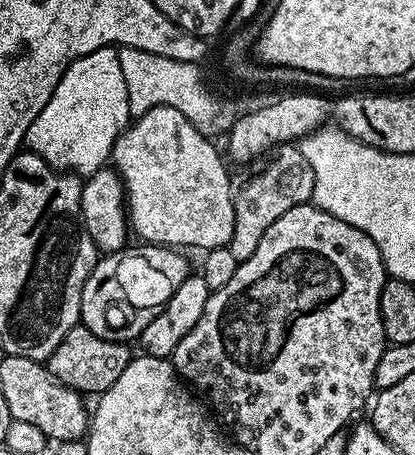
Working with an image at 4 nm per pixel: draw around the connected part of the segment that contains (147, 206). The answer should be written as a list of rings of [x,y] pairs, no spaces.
[[[160,105],[158,106],[158,108],[147,110],[147,112],[142,116],[136,117],[136,119],[134,119],[132,123],[130,123],[129,127],[126,128],[124,132],[122,132],[120,138],[115,142],[115,146],[113,147],[113,151],[111,153],[111,164],[112,167],[115,169],[117,175],[121,178],[122,188],[125,189],[125,202],[127,205],[128,227],[132,229],[132,231],[133,228],[135,231],[137,231],[137,236],[139,239],[146,240],[146,242],[149,244],[182,244],[182,246],[185,248],[201,248],[200,250],[208,250],[210,248],[224,248],[229,245],[229,243],[231,242],[231,230],[235,230],[235,206],[233,205],[233,193],[235,191],[235,188],[234,185],[229,185],[229,172],[227,169],[225,169],[226,161],[223,159],[223,156],[223,161],[221,161],[221,156],[219,153],[217,153],[217,148],[215,145],[217,144],[214,143],[212,139],[209,139],[208,137],[201,134],[199,130],[197,130],[195,126],[193,126],[191,122],[188,121],[187,118],[185,118],[183,114],[179,112],[179,110],[167,105]]]

